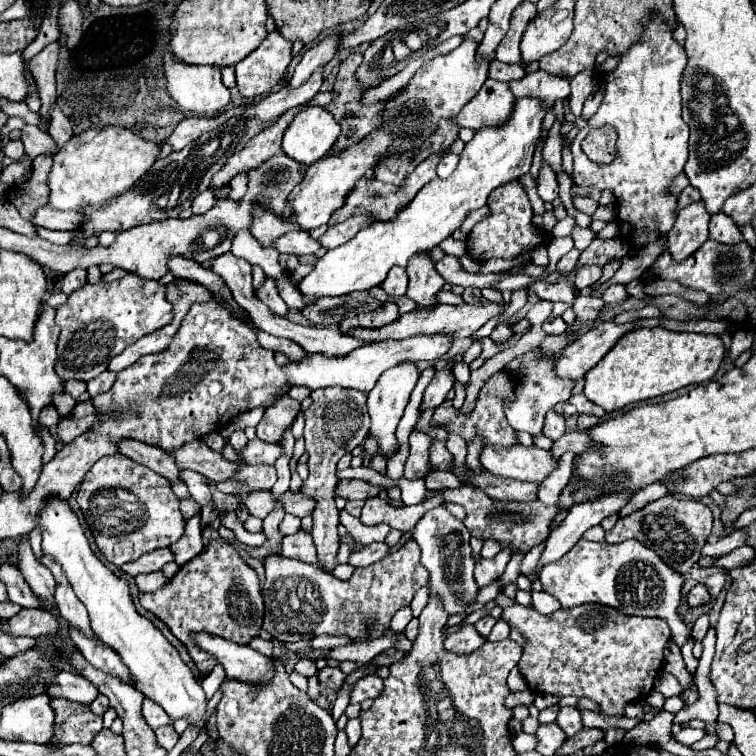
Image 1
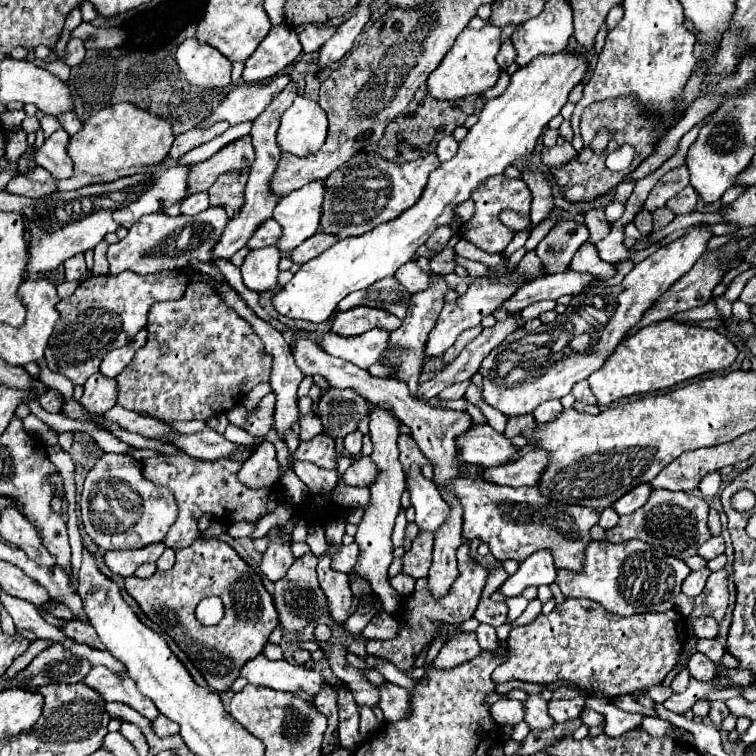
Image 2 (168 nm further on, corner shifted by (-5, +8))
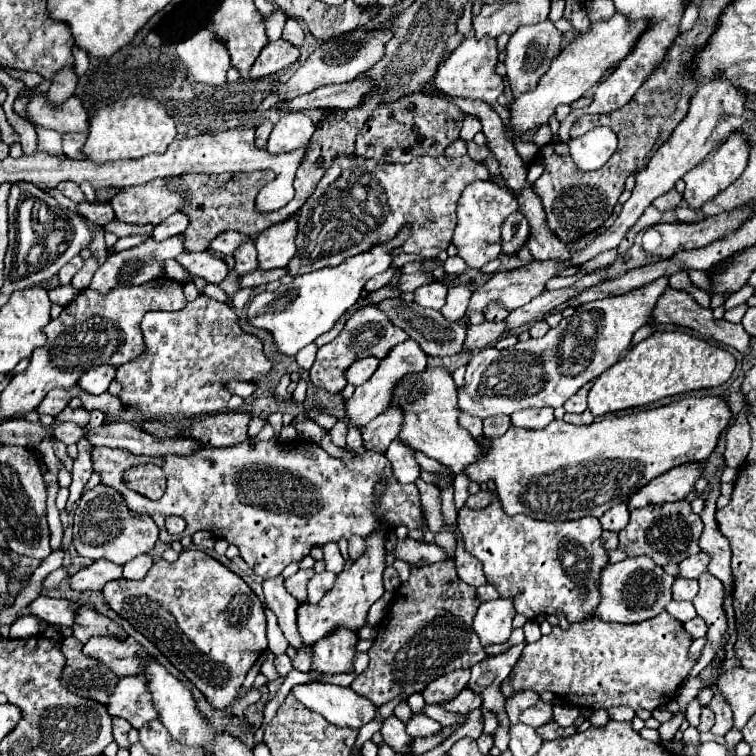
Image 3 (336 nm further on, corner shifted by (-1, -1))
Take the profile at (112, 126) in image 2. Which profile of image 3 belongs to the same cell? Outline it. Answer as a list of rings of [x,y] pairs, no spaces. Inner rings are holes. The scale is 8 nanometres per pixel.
[[[131,96],[101,108],[89,120],[89,132],[87,132],[87,142],[83,146],[83,156],[97,164],[143,158],[147,154],[163,154],[173,140],[175,140],[175,122],[167,114],[165,106],[151,98]]]

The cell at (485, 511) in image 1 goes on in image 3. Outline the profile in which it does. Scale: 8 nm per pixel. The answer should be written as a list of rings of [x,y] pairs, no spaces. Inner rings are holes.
[[[493,500],[483,510],[463,506],[459,510],[457,526],[461,530],[465,550],[483,564],[487,581],[497,586],[500,597],[515,598],[517,614],[525,616],[527,620],[533,620],[539,612],[555,614],[557,610],[561,610],[565,612],[569,622],[579,622],[583,618],[593,616],[593,610],[599,604],[599,572],[607,564],[607,550],[599,542],[603,528],[595,516],[565,522],[545,522],[525,514],[507,516],[499,500]]]

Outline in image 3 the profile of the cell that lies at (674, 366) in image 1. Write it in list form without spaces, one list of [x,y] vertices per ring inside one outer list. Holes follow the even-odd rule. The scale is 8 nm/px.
[[[655,332],[641,340],[627,354],[605,370],[589,390],[589,410],[593,416],[637,408],[659,398],[677,396],[691,390],[715,388],[731,378],[735,370],[735,356],[715,344],[683,332]]]

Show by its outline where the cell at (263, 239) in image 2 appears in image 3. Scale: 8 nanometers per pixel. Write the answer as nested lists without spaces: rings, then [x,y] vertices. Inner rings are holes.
[[[223,232],[221,236],[217,236],[217,238],[211,242],[209,248],[215,250],[215,252],[233,256],[233,254],[235,254],[235,248],[239,248],[239,244],[243,244],[243,240],[251,240],[251,236],[239,234],[239,232]]]

